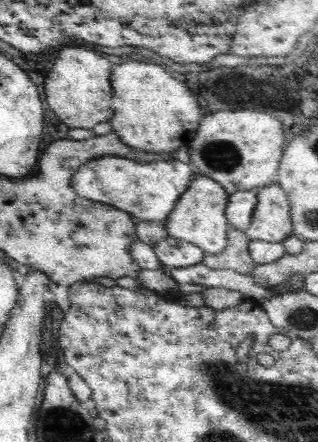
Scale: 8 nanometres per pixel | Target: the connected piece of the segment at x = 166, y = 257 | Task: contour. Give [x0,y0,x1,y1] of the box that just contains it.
[153,235,206,268]

